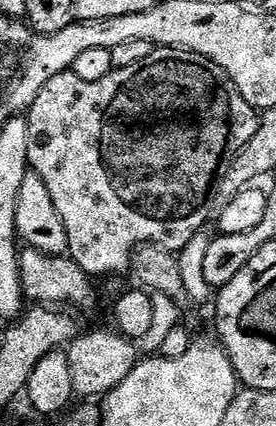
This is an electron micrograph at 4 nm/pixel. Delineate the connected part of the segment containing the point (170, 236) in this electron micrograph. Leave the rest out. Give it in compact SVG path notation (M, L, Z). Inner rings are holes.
M157 47L154 55L150 55L150 59L142 59L142 63L134 63L134 67L126 67L125 69L113 69L110 75L106 75L106 79L98 79L98 83L86 83L82 79L78 79L78 75L74 75L70 71L67 73L59 73L54 75L54 79L50 79L50 83L46 83L46 87L42 87L42 91L38 91L38 99L34 99L34 103L26 111L28 118L28 130L30 131L30 147L28 148L28 164L31 172L37 173L42 179L42 183L46 183L46 191L50 191L50 199L54 199L54 207L58 210L58 215L62 215L62 223L66 227L66 239L68 240L67 256L72 258L74 263L78 263L78 267L82 267L82 271L86 271L88 276L93 279L99 277L116 277L119 273L124 273L133 268L134 254L142 245L161 245L164 249L173 251L181 251L196 237L196 232L207 223L213 220L214 213L204 209L208 205L208 200L213 200L216 187L220 184L220 180L224 177L224 172L234 163L234 159L242 152L250 143L250 139L254 139L254 131L258 131L260 126L260 113L252 108L250 103L246 103L246 99L242 99L242 95L234 87L234 83L221 69L210 59L206 59L197 53L191 53L189 49L166 49Z

